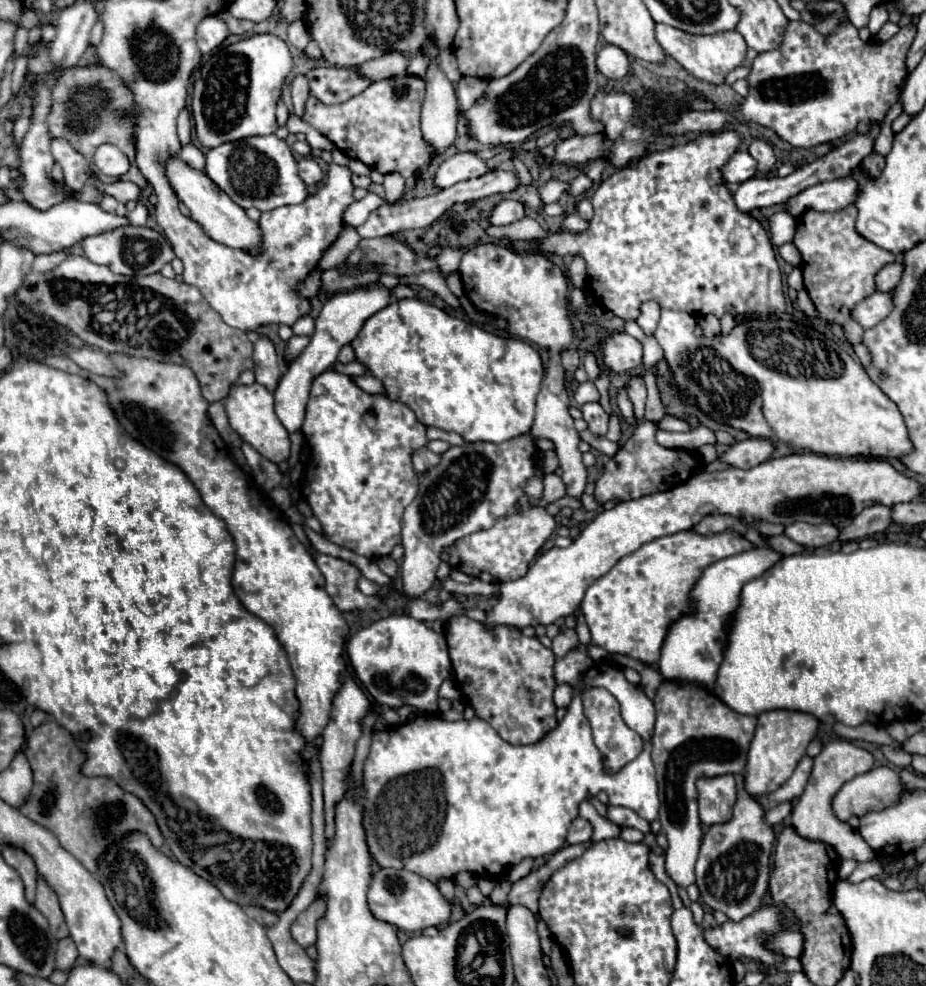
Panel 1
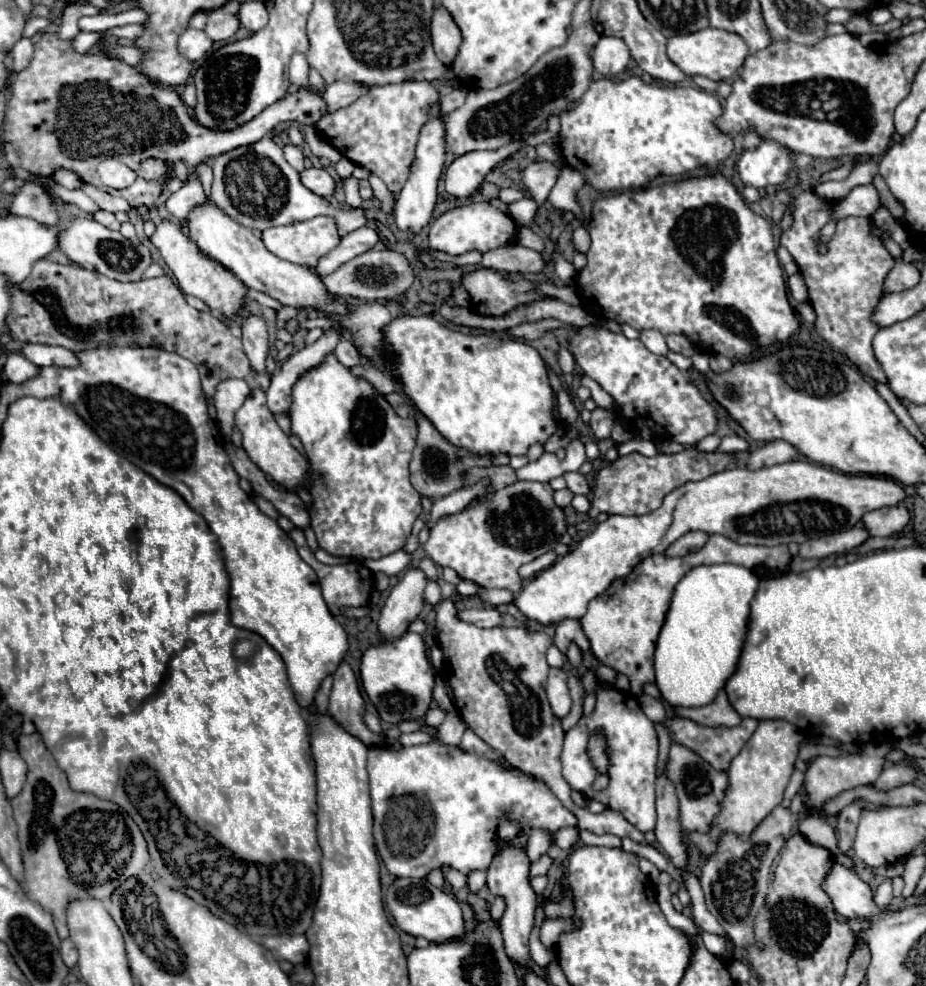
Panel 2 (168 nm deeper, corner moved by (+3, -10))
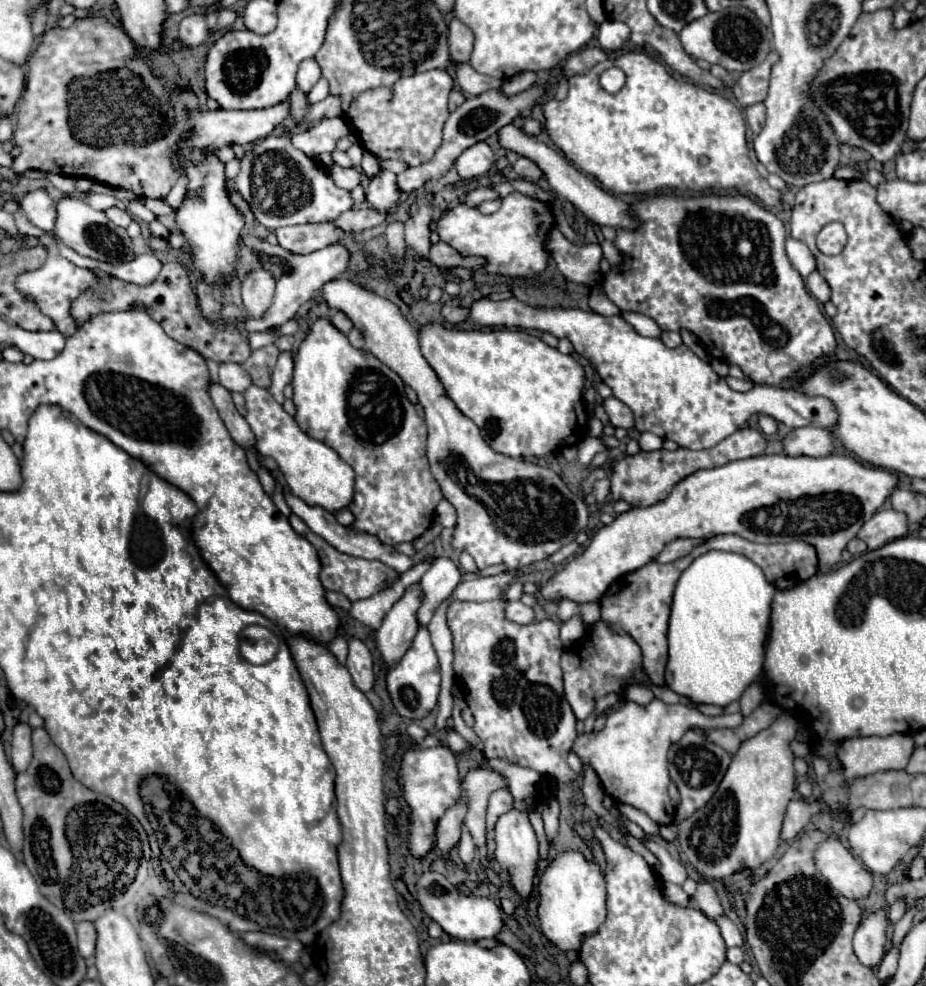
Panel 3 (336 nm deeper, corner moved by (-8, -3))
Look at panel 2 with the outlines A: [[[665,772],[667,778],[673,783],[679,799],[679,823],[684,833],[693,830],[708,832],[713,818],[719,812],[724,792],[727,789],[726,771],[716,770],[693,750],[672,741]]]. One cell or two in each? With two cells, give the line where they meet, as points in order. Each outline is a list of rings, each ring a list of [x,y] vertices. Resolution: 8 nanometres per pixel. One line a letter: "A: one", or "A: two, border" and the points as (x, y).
A: one

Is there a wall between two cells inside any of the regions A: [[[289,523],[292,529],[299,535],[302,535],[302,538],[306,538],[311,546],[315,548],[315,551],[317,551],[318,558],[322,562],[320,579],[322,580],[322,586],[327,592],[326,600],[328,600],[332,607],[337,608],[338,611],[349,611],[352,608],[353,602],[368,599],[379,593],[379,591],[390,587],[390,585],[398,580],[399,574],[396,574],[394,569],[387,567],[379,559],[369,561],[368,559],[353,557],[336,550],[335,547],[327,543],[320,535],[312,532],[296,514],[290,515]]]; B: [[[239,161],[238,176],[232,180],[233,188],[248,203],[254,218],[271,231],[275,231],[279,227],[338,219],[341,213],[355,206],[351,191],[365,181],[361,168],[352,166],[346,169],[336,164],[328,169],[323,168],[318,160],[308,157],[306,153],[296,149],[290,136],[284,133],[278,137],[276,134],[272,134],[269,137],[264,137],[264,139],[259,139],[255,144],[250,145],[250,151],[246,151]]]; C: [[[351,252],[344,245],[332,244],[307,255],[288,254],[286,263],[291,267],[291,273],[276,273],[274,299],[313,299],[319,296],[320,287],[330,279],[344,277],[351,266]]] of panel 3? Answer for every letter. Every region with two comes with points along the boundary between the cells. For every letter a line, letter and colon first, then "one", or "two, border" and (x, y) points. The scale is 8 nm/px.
A: two, border (326, 591), (334, 590), (341, 592), (352, 602)
B: two, border (326, 169), (327, 175), (335, 186), (340, 186), (350, 191)
C: one

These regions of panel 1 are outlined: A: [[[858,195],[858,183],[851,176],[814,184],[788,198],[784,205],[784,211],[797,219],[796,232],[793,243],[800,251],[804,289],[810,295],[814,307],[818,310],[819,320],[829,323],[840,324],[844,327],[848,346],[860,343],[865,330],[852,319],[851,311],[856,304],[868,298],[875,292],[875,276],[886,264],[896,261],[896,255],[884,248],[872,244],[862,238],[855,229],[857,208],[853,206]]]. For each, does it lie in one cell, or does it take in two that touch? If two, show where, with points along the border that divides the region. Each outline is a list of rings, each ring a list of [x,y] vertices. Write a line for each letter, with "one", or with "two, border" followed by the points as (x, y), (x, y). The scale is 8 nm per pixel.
A: two, border (852, 205), (845, 205), (835, 211), (810, 208), (798, 219)

